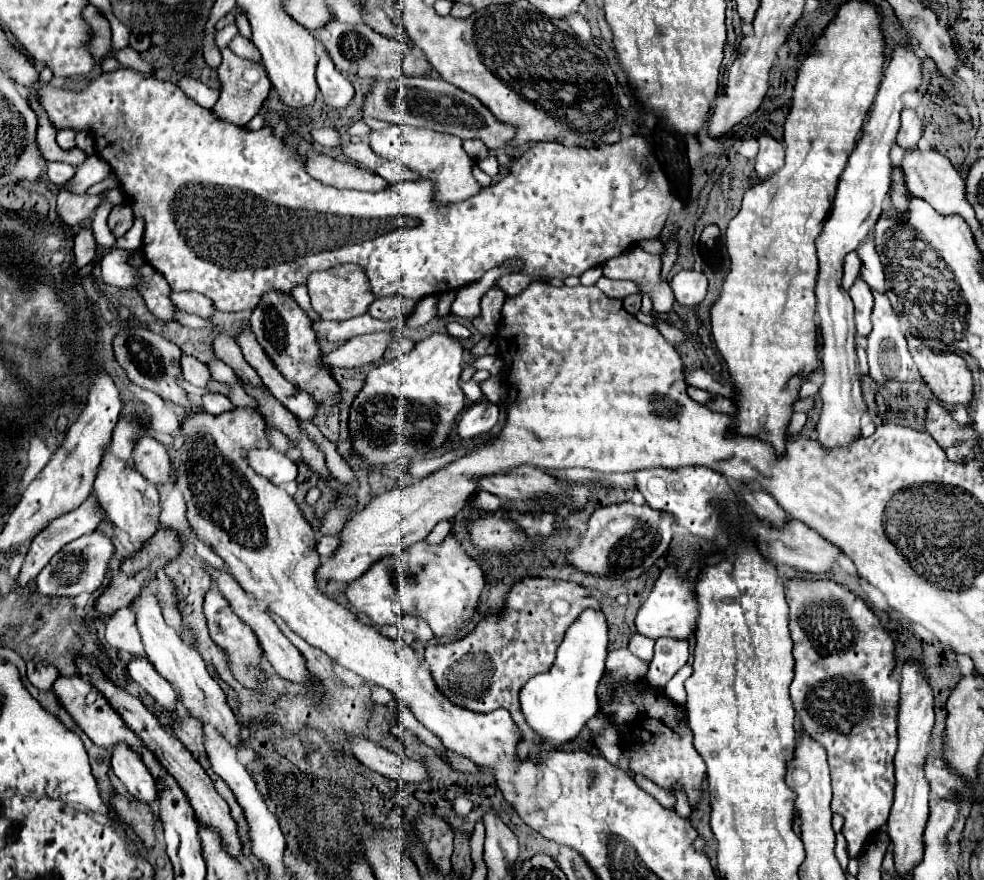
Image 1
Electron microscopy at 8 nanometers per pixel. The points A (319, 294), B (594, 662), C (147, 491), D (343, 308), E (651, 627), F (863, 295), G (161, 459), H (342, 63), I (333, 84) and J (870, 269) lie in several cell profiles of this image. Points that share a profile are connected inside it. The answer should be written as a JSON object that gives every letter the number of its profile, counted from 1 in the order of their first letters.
{"A":1,"B":2,"C":3,"D":1,"E":4,"F":5,"G":6,"H":7,"I":8,"J":9}

